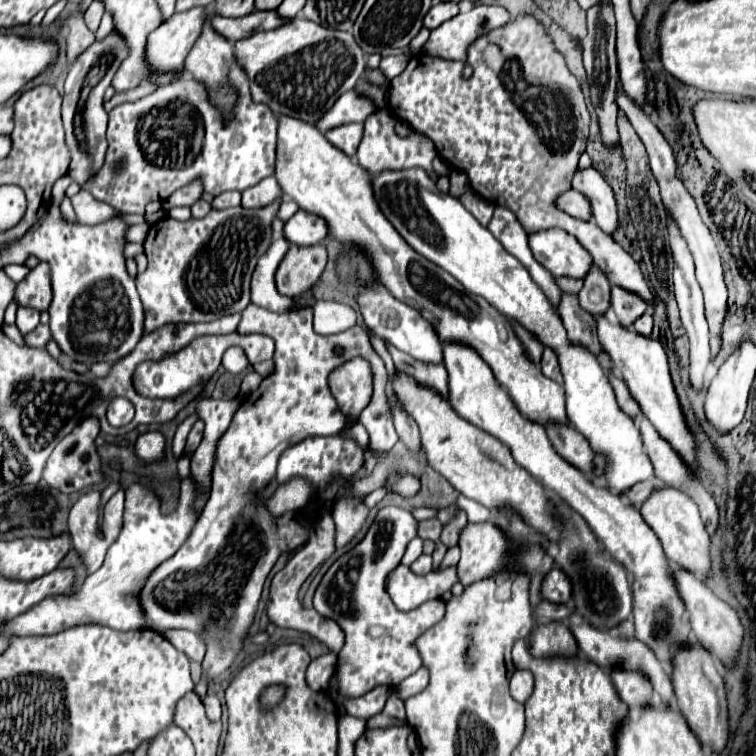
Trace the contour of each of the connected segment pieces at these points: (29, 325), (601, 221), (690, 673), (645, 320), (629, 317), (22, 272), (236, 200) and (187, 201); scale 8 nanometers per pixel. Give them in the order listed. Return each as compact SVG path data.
M20 306L16 312L16 326L22 334L28 334L30 330L34 330L40 324L40 312L32 310L28 306Z
M596 168L576 170L572 176L572 188L584 194L592 208L592 220L606 232L612 234L618 226L618 212L616 212L616 200L614 192L608 186L608 182L600 176Z
M688 648L678 650L672 662L672 684L676 694L676 704L682 716L688 722L688 728L696 734L702 746L708 746L712 752L722 752L730 738L730 724L728 724L728 704L726 704L726 688L724 680L716 670L714 656L702 648Z
M646 312L642 318L640 318L640 322L638 324L634 324L634 330L638 332L638 334L642 334L642 336L650 336L652 334L652 316L650 316L650 312Z
M612 286L612 310L616 312L618 322L624 328L632 328L632 324L644 314L646 304L640 302L640 298L630 294L628 290L620 290L618 286Z
M10 264L10 266L4 268L4 272L6 272L14 282L20 282L20 280L30 272L30 268L24 266L24 264Z
M226 192L226 194L218 194L214 200L212 200L212 208L214 210L224 210L224 208L232 208L232 206L238 206L240 204L240 192Z
M192 182L190 186L184 186L182 190L176 190L170 196L170 200L166 200L162 206L166 210L170 210L174 206L192 206L200 196L202 196L202 184L200 182Z

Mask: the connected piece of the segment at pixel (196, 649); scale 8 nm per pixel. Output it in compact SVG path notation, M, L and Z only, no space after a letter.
M168 630L166 638L174 644L174 648L184 652L192 660L202 660L204 654L206 654L206 644L196 632L190 632L190 630Z

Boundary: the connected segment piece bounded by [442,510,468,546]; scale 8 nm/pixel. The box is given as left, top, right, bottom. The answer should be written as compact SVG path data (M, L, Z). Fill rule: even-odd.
M458 510L458 514L444 526L444 530L442 530L442 542L446 546L456 546L458 540L460 540L462 530L466 526L466 522L468 522L466 520L466 512L464 510Z

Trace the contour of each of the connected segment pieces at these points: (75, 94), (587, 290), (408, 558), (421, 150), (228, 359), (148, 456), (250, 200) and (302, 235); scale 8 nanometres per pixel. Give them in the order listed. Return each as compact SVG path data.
M110 34L102 42L94 42L78 62L68 72L66 86L64 86L64 104L62 104L62 120L66 130L66 144L70 148L70 168L68 176L84 186L88 180L98 174L98 170L104 164L104 156L108 150L106 142L106 124L108 124L108 112L104 110L104 92L110 86L118 66L126 58L126 44L118 34Z
M590 266L590 272L584 278L584 288L578 292L580 306L594 316L602 316L610 310L610 282L598 266Z
M416 536L414 540L408 544L408 550L406 550L404 558L402 558L402 564L404 564L404 566L410 566L410 564L423 553L423 543L424 541Z
M376 110L370 114L370 118L364 122L364 138L358 146L358 164L366 170L370 170L372 176L378 176L384 170L408 170L408 168L424 168L432 178L436 178L436 172L432 168L432 160L438 156L434 142L420 134L412 132L410 136L398 136L394 130L396 114L390 110Z
M236 346L228 348L224 352L224 356L222 356L222 366L226 370L244 370L248 366L248 360L246 360L244 350L242 348L236 348Z
M157 430L144 432L136 440L136 454L148 462L164 456L164 435Z
M268 176L262 182L258 182L256 186L246 188L242 192L242 206L262 208L262 206L268 206L270 202L274 202L274 198L278 198L278 194L282 194L280 184L276 182L274 176Z
M298 210L286 224L284 224L284 238L296 246L314 246L320 244L328 236L326 222L314 214L306 214Z

